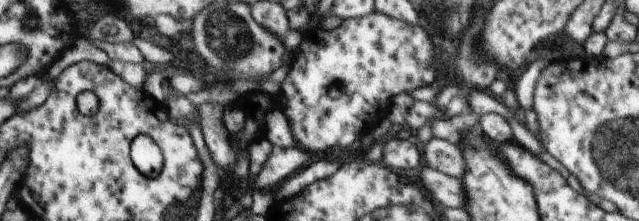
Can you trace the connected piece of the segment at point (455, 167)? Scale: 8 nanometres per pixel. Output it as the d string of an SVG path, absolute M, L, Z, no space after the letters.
M432 138L424 144L423 157L425 165L435 171L455 178L465 175L465 159L453 139Z

